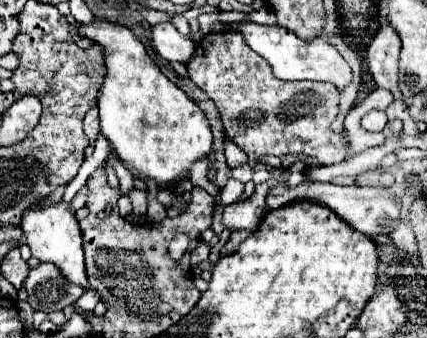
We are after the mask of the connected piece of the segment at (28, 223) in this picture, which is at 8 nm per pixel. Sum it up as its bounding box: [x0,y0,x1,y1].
[21,202,87,288]

